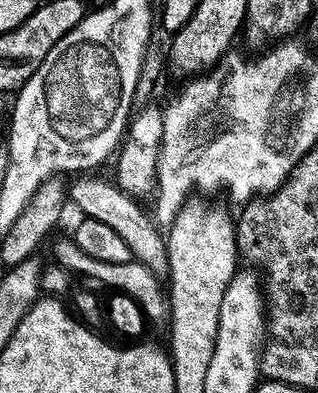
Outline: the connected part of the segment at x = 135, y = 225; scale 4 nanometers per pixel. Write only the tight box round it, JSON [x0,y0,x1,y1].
[68,173,168,273]

